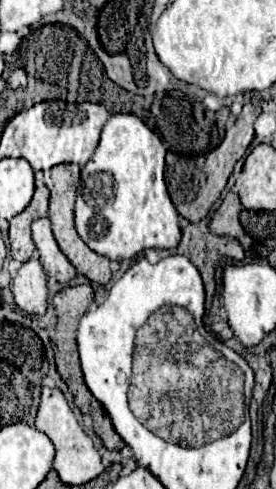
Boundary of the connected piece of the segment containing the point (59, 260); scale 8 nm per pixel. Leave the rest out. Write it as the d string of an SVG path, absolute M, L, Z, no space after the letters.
M37 219L33 223L33 241L35 247L39 251L39 259L41 265L45 267L45 271L55 277L59 283L67 283L75 277L75 267L69 263L69 259L61 253L53 233L51 233L51 221L45 219Z

